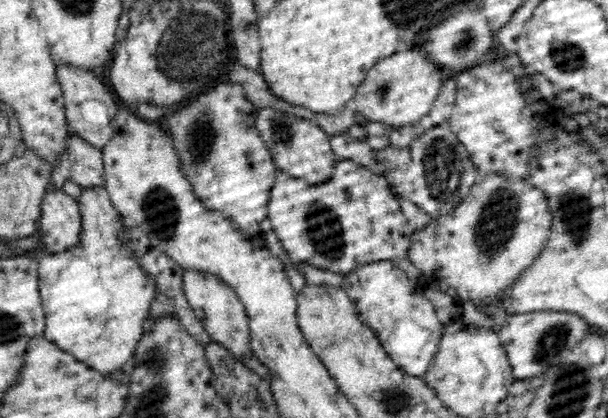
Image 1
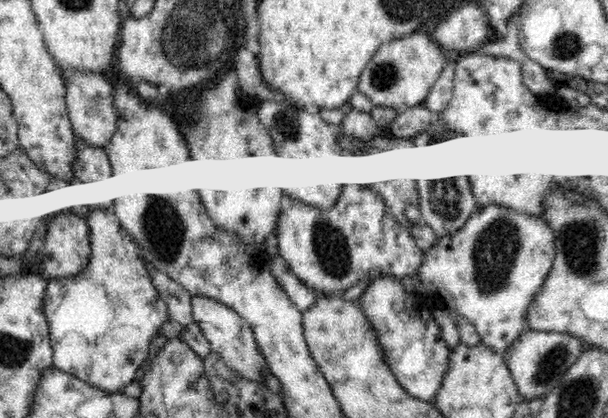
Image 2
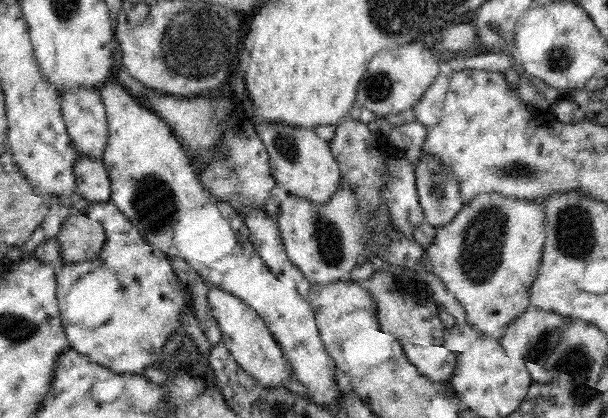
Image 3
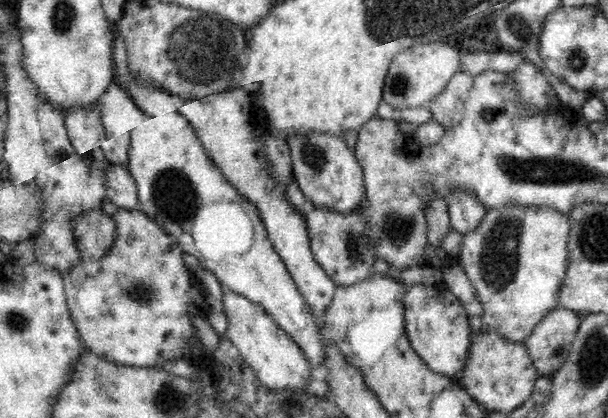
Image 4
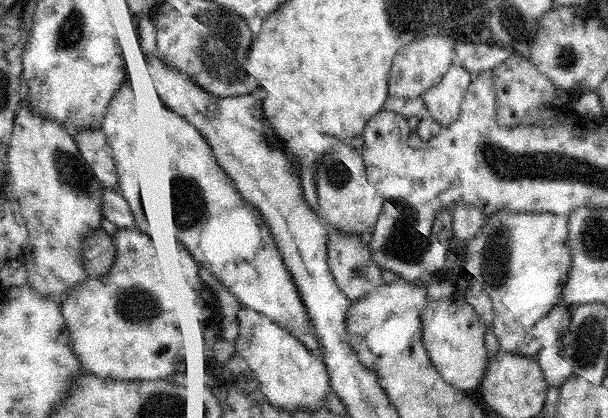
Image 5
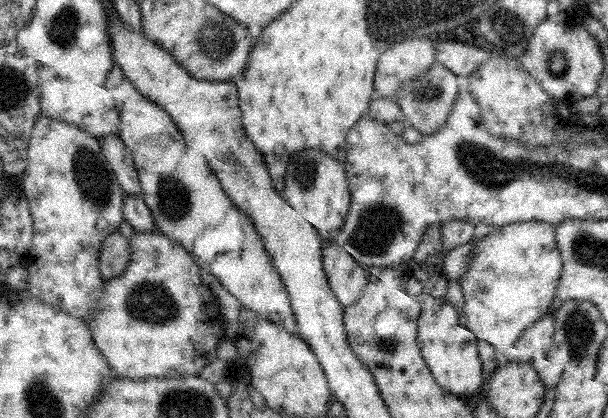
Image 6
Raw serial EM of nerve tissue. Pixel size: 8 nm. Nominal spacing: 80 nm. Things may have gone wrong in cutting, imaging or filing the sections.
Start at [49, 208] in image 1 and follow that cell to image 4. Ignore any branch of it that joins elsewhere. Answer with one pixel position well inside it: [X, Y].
[94, 231]

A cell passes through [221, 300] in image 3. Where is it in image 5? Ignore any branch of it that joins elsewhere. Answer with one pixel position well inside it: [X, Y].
[290, 376]

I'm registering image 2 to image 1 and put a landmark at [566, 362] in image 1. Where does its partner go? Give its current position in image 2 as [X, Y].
[567, 381]

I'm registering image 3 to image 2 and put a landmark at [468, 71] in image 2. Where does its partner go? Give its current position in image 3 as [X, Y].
[460, 82]

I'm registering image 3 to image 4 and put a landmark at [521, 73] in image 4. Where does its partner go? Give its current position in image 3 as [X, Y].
[501, 74]

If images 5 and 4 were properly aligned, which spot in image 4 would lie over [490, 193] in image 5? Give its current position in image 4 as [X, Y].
[496, 198]

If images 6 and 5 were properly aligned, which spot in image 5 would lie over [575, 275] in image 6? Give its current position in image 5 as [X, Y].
[593, 271]

